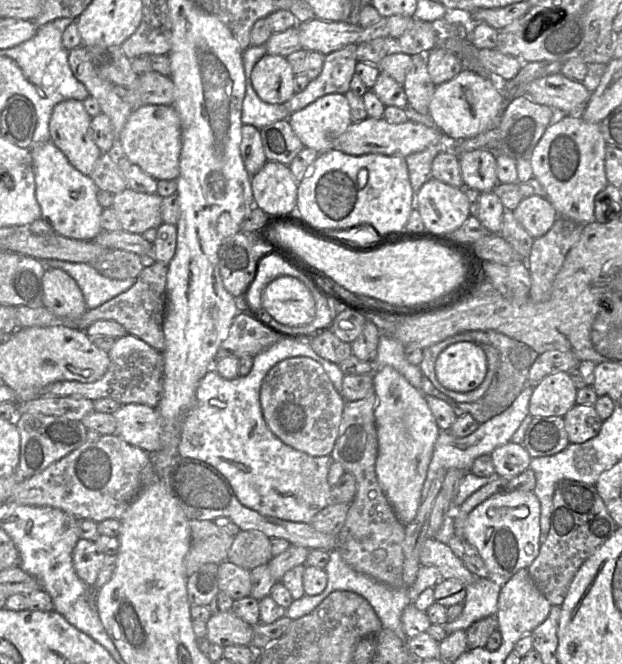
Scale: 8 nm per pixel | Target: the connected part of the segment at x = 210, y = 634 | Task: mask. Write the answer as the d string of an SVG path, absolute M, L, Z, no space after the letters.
M232 610L212 614L207 621L206 638L221 647L239 645L250 646L253 629Z

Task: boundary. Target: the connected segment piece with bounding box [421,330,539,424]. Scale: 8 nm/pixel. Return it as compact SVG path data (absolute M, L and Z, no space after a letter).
M493 330L464 332L454 335L453 337L460 338L460 341L463 342L468 341L479 345L489 345L499 351L499 366L493 376L489 389L486 394L475 403L458 403L440 392L429 378L423 375L421 391L425 395L431 395L445 401L453 408L458 417L468 414L478 423L483 424L511 407L517 397L528 385L529 371L539 357L539 354L528 345Z

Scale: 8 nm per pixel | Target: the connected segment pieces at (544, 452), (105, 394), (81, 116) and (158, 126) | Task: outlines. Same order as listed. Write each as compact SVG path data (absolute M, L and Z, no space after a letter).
M533 417L523 446L531 458L550 457L570 444L564 417Z
M126 334L116 338L108 351L110 363L104 376L93 383L66 381L46 385L41 396L74 397L97 400L110 398L124 404L141 404L156 408L163 395L164 362L162 353L156 351L143 340Z
M69 99L53 108L49 122L50 141L86 176L92 174L102 155L92 138L91 119L83 101Z
M148 104L133 110L117 138L118 155L126 157L157 181L176 180L180 174L181 121L172 105Z

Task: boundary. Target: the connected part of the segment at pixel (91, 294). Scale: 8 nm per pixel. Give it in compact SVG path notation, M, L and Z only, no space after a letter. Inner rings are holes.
M56 259L41 260L44 265L69 274L81 289L87 309L95 309L130 289L137 278L115 280L101 275L89 263L72 263Z

